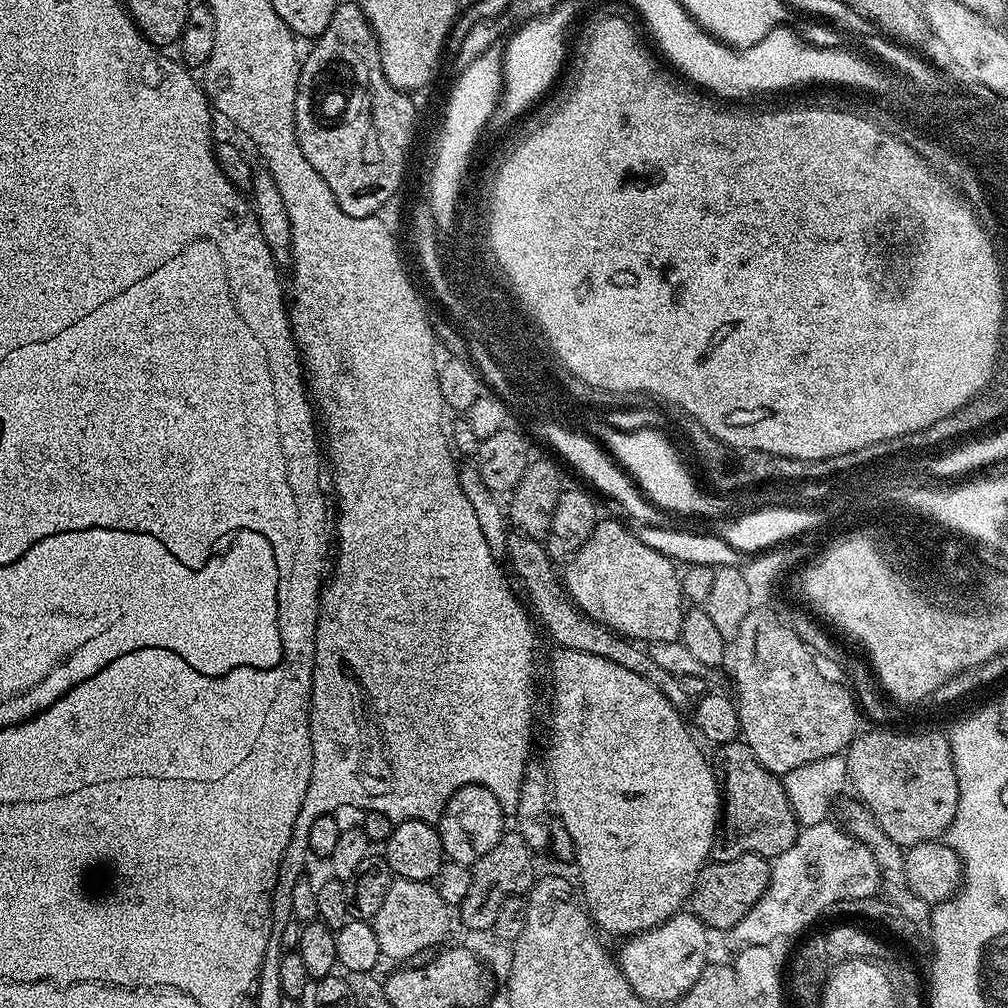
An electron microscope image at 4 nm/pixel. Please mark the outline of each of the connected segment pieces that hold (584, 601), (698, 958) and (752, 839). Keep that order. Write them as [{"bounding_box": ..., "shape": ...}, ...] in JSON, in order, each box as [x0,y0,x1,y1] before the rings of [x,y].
[{"bounding_box":[563,519,685,645],"shape":[[[601,519],[590,538],[586,538],[584,545],[567,561],[563,571],[568,575],[571,596],[576,596],[577,602],[583,605],[585,615],[589,619],[596,620],[620,637],[649,645],[679,637],[685,609],[680,608],[681,573],[678,568],[676,572],[675,567],[677,568],[677,565],[672,558],[644,545],[631,527],[623,528],[616,520]]]},{"bounding_box":[618,910,709,1005],"shape":[[[681,910],[649,932],[639,932],[621,943],[624,945],[620,948],[620,956],[618,952],[618,963],[622,974],[643,1000],[653,1005],[671,1005],[698,982],[698,974],[702,974],[705,964],[709,963],[708,936],[709,929],[697,916]]]},{"bounding_box":[714,738,798,862],"shape":[[[737,738],[719,745],[715,752],[714,764],[722,773],[722,815],[718,825],[722,839],[715,849],[715,859],[730,862],[742,854],[751,852],[756,856],[771,857],[772,827],[775,824],[780,831],[779,851],[790,849],[796,840],[798,825],[796,815],[792,813],[792,807],[786,798],[783,779],[763,768],[743,739]]]}]

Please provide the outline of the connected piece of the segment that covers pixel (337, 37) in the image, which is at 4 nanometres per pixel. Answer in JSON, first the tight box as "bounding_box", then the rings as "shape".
{"bounding_box":[296,2,416,218],"shape":[[[355,2],[337,3],[326,30],[322,30],[322,34],[315,37],[313,44],[316,45],[309,50],[308,56],[306,52],[303,57],[300,66],[300,81],[296,91],[296,137],[298,138],[298,146],[302,150],[306,162],[310,162],[310,166],[314,166],[314,170],[318,170],[318,174],[322,174],[322,182],[326,186],[330,186],[330,194],[332,197],[338,198],[341,210],[346,215],[355,214],[358,218],[364,218],[365,213],[372,211],[372,208],[376,208],[381,200],[396,196],[399,193],[400,183],[404,180],[404,167],[408,164],[408,151],[412,148],[412,135],[416,132],[416,104],[412,101],[415,99],[409,93],[401,92],[386,78],[386,74],[382,70],[380,47],[376,41],[374,30]]]}

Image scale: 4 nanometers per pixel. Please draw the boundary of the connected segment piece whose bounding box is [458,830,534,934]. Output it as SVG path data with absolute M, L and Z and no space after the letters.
M515 830L505 831L504 836L494 846L494 850L486 850L478 862L471 864L470 887L466 898L458 906L460 920L472 932L491 933L494 918L498 918L498 906L511 896L524 896L534 883L532 876L533 853L526 846L522 834Z

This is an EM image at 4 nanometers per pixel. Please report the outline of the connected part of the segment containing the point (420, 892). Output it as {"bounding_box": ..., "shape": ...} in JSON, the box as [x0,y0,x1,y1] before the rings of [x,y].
{"bounding_box":[370,879,450,962],"shape":[[[393,879],[386,890],[386,898],[382,898],[382,906],[378,906],[378,914],[370,921],[374,934],[378,934],[381,957],[408,962],[411,956],[427,948],[435,949],[435,944],[448,932],[448,912],[450,905],[442,902],[435,883]]]}

